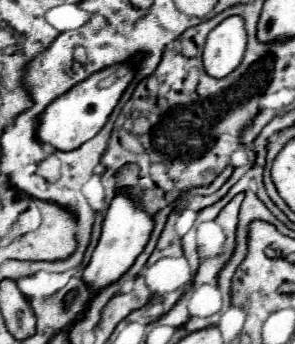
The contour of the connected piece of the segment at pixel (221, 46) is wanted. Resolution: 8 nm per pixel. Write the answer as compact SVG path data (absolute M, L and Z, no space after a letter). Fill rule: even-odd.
M230 16L218 24L204 46L202 64L210 78L222 80L232 74L242 62L246 48L246 30L242 16Z

